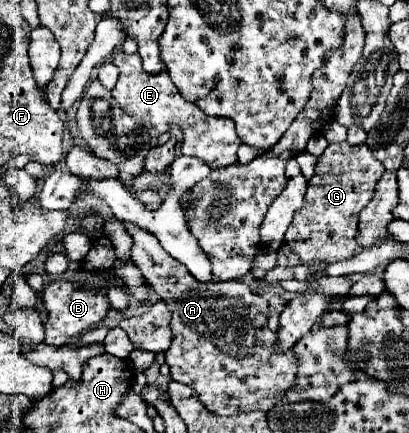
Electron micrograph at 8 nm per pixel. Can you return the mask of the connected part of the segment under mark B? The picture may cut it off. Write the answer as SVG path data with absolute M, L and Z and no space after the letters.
M65 280L51 282L43 292L43 302L45 302L45 308L49 310L49 320L45 324L45 344L51 344L51 346L69 344L73 336L101 322L109 308L109 300L102 293L97 293L95 288Z

